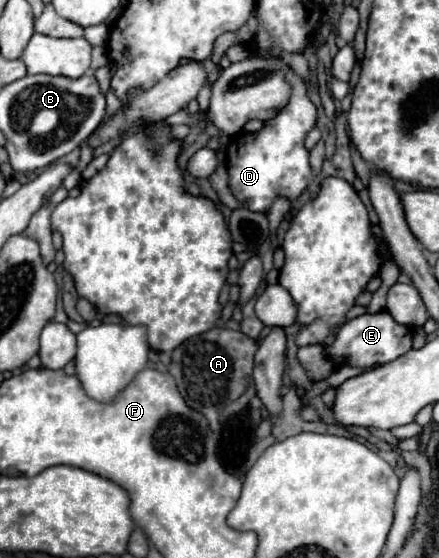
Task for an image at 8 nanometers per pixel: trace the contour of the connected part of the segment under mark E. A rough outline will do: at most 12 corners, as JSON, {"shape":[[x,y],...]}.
{"shape":[[387,311],[347,321],[327,357],[353,367],[391,363],[413,329]]}

